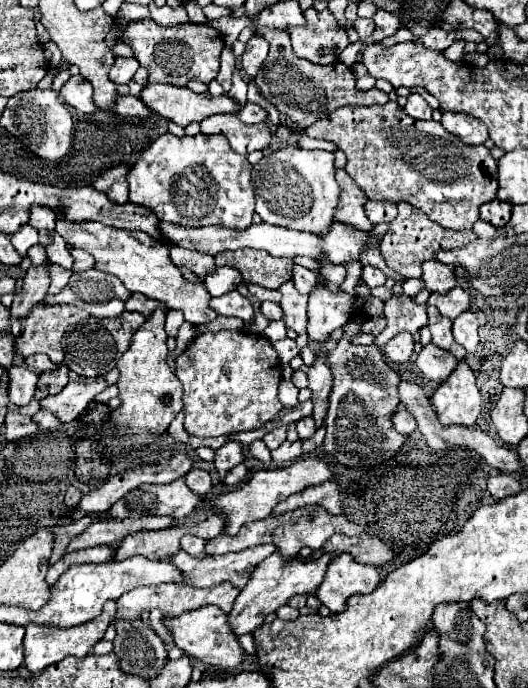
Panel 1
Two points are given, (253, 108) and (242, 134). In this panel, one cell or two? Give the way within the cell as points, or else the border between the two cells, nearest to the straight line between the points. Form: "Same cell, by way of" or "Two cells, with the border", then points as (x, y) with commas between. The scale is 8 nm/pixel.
Two cells, with the border (238, 113), (239, 119), (245, 125), (256, 125), (268, 121)

